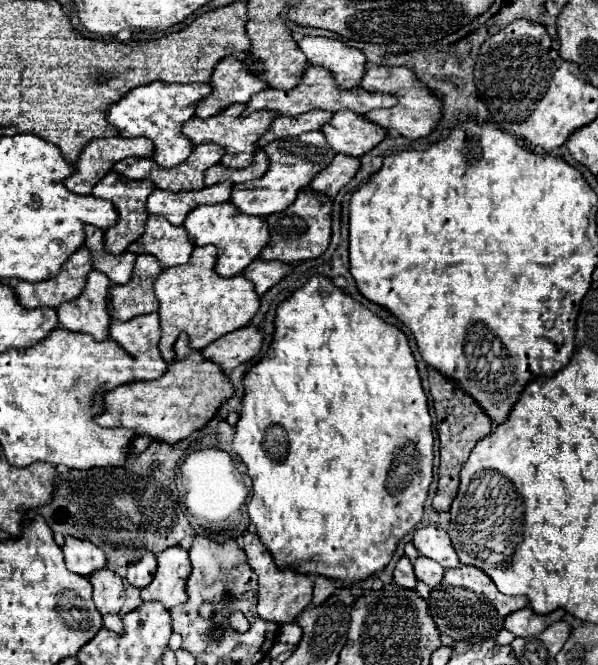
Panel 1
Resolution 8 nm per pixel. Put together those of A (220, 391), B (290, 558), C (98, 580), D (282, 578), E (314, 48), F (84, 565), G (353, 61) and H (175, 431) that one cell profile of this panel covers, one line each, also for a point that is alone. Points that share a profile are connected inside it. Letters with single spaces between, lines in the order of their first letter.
A H
B
C
D
E G
F

